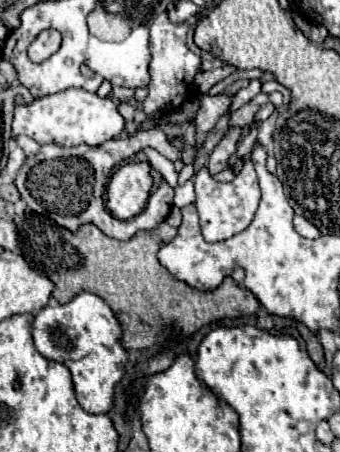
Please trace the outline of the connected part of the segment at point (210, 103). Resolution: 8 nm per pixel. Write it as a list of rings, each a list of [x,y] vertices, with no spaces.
[[[200,95],[200,109],[196,113],[194,125],[196,125],[196,149],[200,149],[206,141],[206,135],[214,129],[216,121],[226,113],[226,109],[232,103],[232,97],[228,95],[216,95],[216,97],[208,97],[208,95]]]

